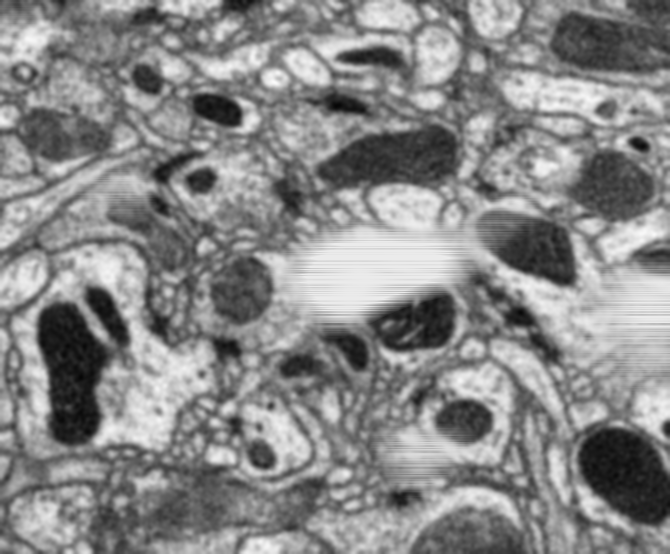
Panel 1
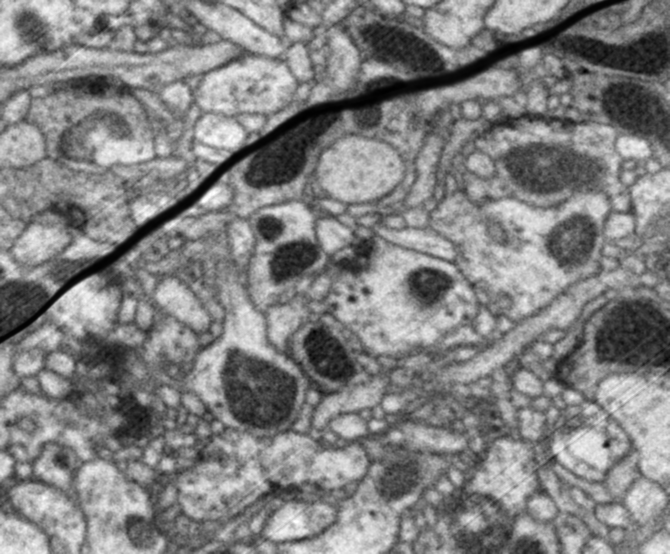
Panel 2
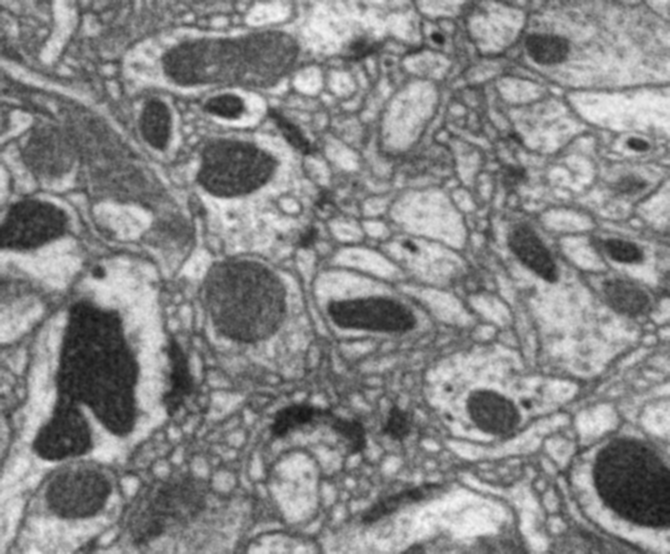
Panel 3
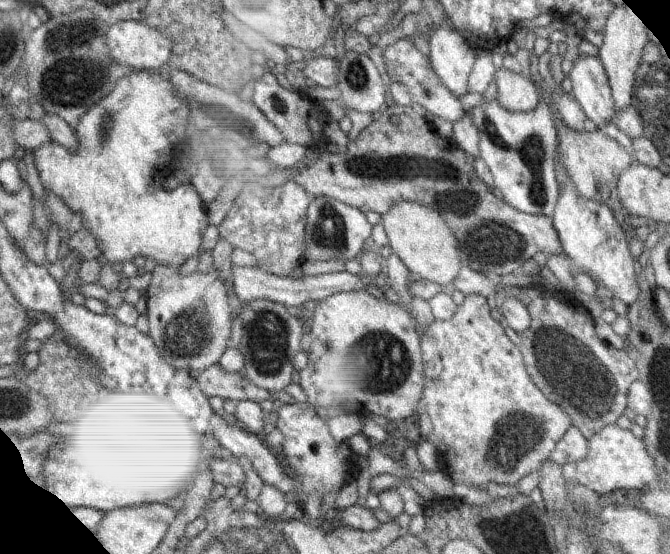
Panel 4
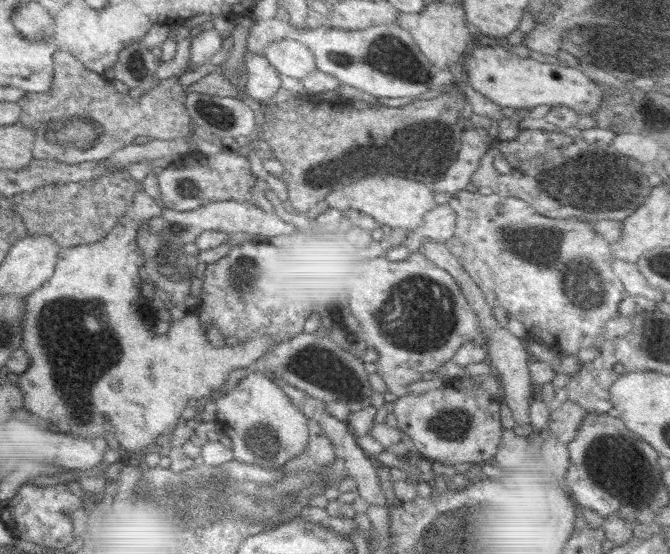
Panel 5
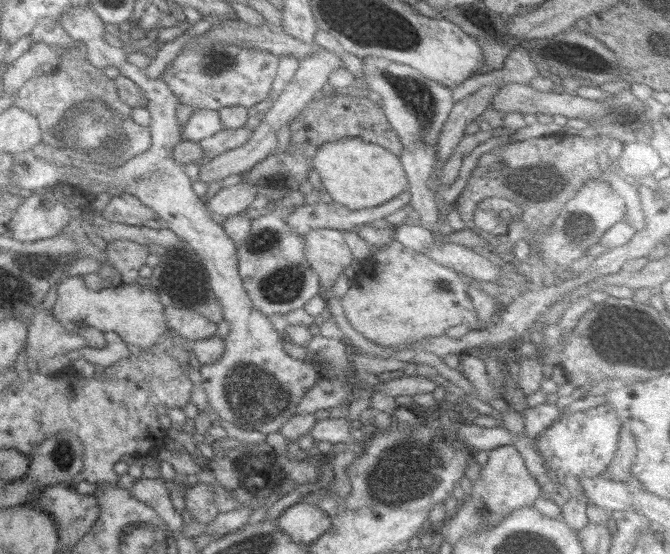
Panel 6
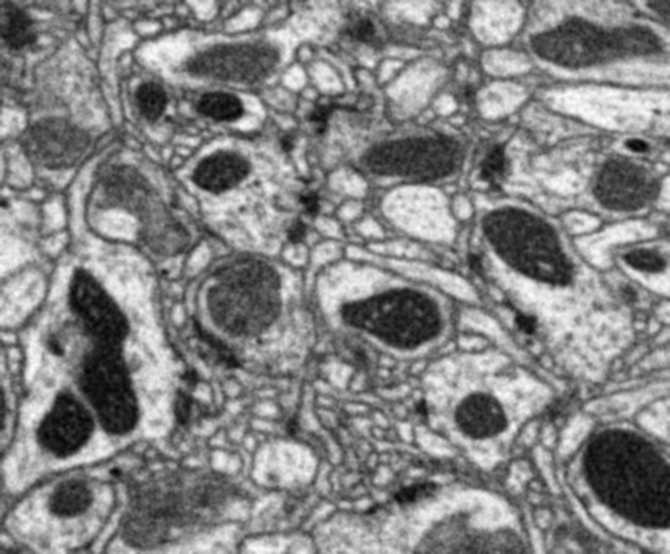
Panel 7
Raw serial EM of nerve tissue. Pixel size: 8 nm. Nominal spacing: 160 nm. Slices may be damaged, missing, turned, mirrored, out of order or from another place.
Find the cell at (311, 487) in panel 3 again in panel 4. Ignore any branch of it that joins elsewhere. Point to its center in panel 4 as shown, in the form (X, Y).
(189, 321)

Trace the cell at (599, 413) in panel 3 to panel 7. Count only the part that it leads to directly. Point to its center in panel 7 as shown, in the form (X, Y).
(578, 427)

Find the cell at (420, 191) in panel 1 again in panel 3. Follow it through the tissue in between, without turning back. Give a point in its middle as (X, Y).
(428, 214)

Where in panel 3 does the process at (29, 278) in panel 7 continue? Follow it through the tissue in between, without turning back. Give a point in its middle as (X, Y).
(5, 323)

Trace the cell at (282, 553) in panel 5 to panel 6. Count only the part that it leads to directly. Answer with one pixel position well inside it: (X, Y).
(304, 523)

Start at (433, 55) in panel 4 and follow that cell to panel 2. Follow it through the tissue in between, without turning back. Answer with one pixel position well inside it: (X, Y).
(232, 26)

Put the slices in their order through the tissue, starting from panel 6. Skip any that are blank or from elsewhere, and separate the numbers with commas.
6, 2, 4, 5, 1, 7, 3

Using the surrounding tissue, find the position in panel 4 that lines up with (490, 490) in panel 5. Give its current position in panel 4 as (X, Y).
(299, 538)

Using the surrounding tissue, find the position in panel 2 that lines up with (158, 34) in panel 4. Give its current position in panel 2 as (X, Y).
(46, 238)

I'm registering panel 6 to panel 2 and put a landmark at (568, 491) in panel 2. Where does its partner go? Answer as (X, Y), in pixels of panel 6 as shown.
(570, 495)

